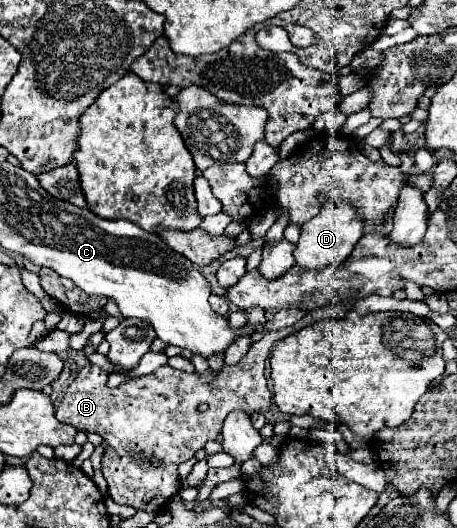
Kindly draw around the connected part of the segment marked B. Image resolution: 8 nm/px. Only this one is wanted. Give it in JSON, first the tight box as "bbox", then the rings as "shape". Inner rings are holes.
{"bbox":[56,304,352,512],"shape":[[[337,304],[318,308],[314,312],[310,312],[302,322],[294,324],[292,328],[286,330],[276,330],[276,332],[268,332],[260,342],[252,344],[248,354],[234,366],[224,364],[220,370],[206,370],[202,374],[198,372],[182,372],[176,370],[172,366],[162,366],[156,372],[148,374],[148,376],[140,376],[140,378],[130,378],[126,382],[122,382],[118,388],[108,388],[106,380],[108,374],[104,370],[100,370],[94,364],[84,366],[78,376],[74,378],[74,382],[68,386],[58,410],[56,410],[56,418],[60,422],[72,424],[78,430],[88,430],[88,432],[96,432],[100,434],[108,444],[108,452],[104,452],[102,458],[102,474],[108,482],[108,494],[114,502],[118,504],[128,504],[136,510],[146,510],[146,512],[160,512],[156,508],[162,508],[164,502],[174,496],[170,492],[176,492],[176,488],[180,486],[178,482],[178,466],[190,458],[194,458],[196,450],[204,448],[204,444],[210,438],[216,438],[222,430],[222,422],[224,418],[234,412],[234,410],[242,410],[248,416],[256,414],[256,412],[268,412],[270,404],[272,404],[272,396],[268,392],[268,384],[264,378],[264,362],[270,354],[272,344],[278,338],[286,338],[288,334],[292,334],[298,328],[304,328],[306,324],[312,324],[314,320],[325,319],[341,319],[344,318],[347,311],[352,310],[352,306],[348,304]],[[198,404],[208,404],[206,412],[198,412]]]}

